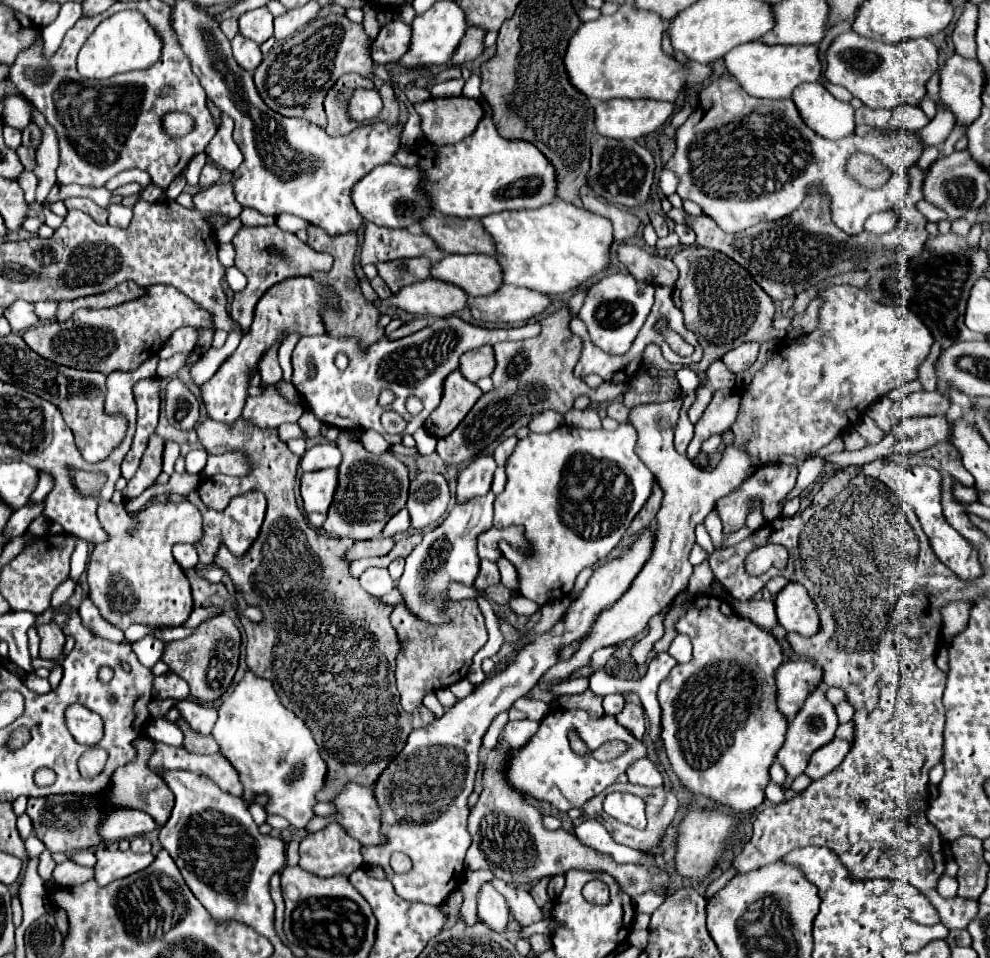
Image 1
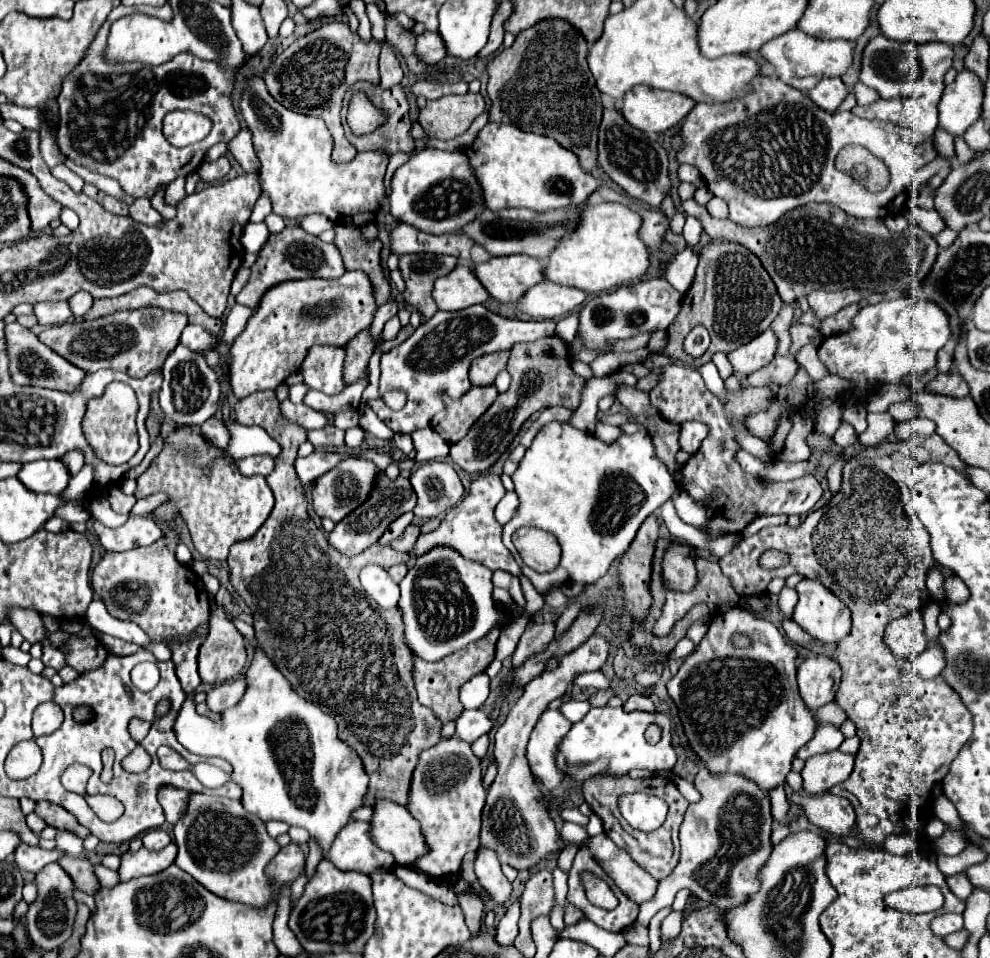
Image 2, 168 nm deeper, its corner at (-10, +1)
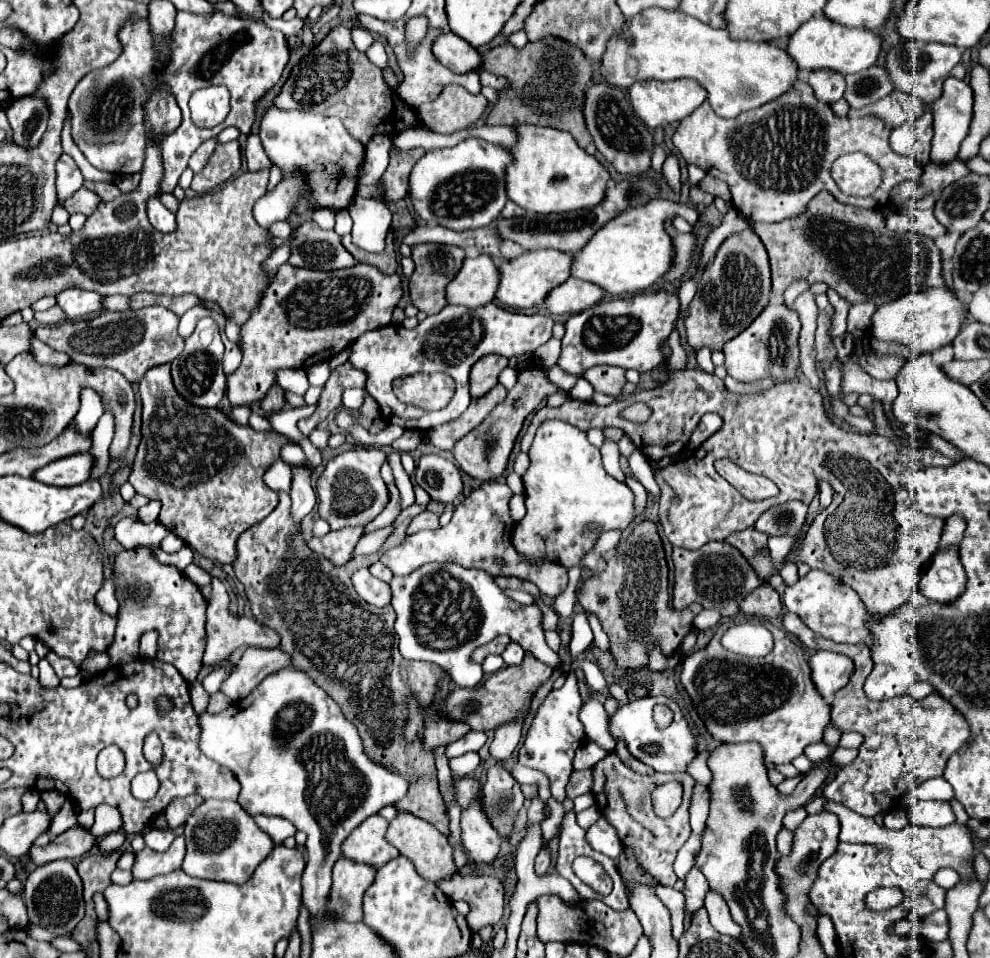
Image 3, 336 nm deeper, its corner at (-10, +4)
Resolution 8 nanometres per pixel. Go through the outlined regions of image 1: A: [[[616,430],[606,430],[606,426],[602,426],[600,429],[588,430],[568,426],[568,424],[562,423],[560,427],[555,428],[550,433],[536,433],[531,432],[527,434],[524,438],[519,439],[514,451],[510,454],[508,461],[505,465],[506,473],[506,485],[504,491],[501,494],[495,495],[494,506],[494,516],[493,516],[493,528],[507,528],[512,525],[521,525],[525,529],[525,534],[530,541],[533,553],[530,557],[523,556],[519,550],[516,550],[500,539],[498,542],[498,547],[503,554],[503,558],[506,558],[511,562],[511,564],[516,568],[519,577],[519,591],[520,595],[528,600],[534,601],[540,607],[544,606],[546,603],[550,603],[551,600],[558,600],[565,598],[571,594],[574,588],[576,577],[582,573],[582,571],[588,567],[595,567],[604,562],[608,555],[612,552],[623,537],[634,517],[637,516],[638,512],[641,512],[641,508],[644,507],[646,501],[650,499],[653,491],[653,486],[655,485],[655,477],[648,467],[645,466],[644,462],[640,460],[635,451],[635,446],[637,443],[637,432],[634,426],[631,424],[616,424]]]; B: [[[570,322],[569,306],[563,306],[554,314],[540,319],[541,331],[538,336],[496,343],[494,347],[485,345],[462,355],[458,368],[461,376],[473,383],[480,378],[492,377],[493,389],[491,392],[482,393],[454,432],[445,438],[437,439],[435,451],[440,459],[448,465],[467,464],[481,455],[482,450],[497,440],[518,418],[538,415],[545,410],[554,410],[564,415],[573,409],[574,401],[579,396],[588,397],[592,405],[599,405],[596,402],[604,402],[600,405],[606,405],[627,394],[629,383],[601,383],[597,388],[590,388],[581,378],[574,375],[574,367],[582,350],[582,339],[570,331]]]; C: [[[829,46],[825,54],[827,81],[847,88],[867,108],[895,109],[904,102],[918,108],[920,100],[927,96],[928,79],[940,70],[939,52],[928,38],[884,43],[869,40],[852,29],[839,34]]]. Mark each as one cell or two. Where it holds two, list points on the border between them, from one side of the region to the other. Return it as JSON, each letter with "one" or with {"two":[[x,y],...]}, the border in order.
{"A":"one","B":{"two":[[493,347],[495,367],[490,374],[491,376]]},"C":"one"}

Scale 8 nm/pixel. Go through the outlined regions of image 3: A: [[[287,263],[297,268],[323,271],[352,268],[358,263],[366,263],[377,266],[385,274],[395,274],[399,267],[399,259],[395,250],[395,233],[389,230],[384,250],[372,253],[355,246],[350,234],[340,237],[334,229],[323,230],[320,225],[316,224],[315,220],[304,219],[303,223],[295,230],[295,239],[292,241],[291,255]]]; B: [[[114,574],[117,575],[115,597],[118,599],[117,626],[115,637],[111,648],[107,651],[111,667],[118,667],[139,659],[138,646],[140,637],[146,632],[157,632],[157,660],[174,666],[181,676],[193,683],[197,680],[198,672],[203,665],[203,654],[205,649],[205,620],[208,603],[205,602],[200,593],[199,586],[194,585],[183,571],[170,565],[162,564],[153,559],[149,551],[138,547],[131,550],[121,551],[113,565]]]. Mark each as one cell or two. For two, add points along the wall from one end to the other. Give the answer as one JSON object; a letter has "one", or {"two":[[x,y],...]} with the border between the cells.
{"A":{"two":[[341,237],[341,243],[359,262]]},"B":"one"}

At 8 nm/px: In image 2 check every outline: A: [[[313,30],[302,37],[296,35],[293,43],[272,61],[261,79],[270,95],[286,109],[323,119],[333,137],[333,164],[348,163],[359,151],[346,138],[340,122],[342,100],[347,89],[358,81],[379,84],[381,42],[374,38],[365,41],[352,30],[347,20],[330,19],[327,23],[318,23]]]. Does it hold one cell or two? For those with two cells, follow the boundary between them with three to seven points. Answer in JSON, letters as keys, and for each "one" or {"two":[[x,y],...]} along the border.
{"A":"one"}

